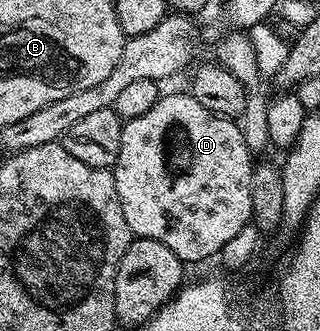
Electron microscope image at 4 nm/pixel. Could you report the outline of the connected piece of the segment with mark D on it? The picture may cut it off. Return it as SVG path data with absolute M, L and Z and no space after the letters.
M171 93L160 96L153 107L137 118L124 120L121 131L121 151L113 172L117 195L125 223L135 237L157 239L165 243L180 261L207 261L214 258L241 231L252 224L250 198L253 155L241 139L238 124L232 118L211 113L192 95Z

